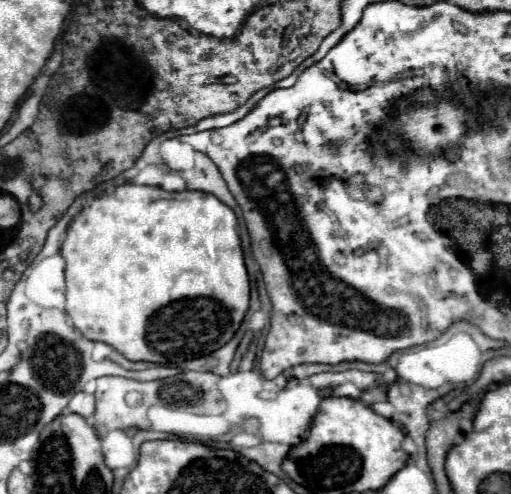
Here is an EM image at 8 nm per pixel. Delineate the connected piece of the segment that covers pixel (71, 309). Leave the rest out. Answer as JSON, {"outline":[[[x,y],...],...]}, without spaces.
{"outline":[[[134,183],[120,185],[112,195],[96,197],[90,207],[84,207],[76,215],[76,219],[66,231],[66,239],[62,243],[60,255],[66,261],[66,313],[72,317],[72,323],[84,337],[92,341],[102,341],[114,347],[130,361],[174,365],[188,359],[210,355],[216,349],[224,347],[234,337],[250,307],[250,279],[244,263],[242,241],[238,235],[238,219],[228,205],[224,205],[220,199],[216,199],[210,193],[202,193],[202,191],[170,193],[160,187],[146,187],[146,185],[134,185]]]}

